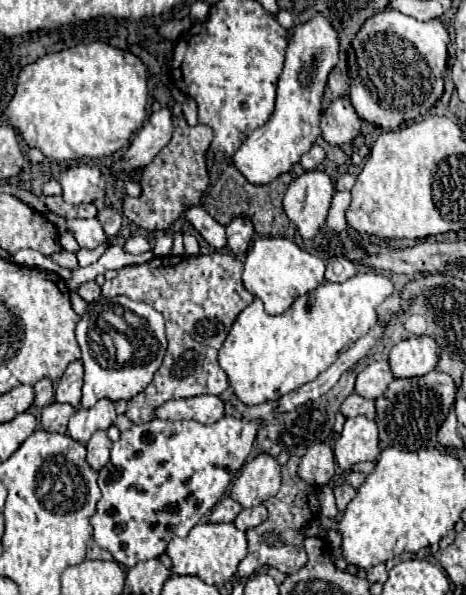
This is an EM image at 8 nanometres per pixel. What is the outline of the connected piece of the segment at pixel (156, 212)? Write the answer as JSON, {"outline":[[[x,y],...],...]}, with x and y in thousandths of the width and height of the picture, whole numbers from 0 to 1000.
{"outline":[[[395,195],[378,198],[365,239],[339,255],[326,276],[300,286],[305,329],[270,329],[262,353],[270,366],[313,387],[356,387],[365,383],[408,346],[429,346],[433,329],[451,309],[442,289],[442,255],[455,239],[455,218],[438,208],[403,212]]]}

